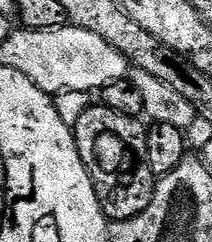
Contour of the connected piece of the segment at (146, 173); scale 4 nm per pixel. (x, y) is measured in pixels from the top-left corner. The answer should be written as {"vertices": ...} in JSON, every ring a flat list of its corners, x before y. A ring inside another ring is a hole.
{"vertices":[[106,106,87,108,85,114,81,114,81,118,77,118,77,122,73,126,75,145,85,162,88,174,91,175,91,180,95,184,99,205,103,207,108,221,133,218,137,214,141,214,141,210,145,210,149,206,149,202,153,202,157,178,153,174,153,170,149,170,147,129,148,125,142,119,126,116]]}

